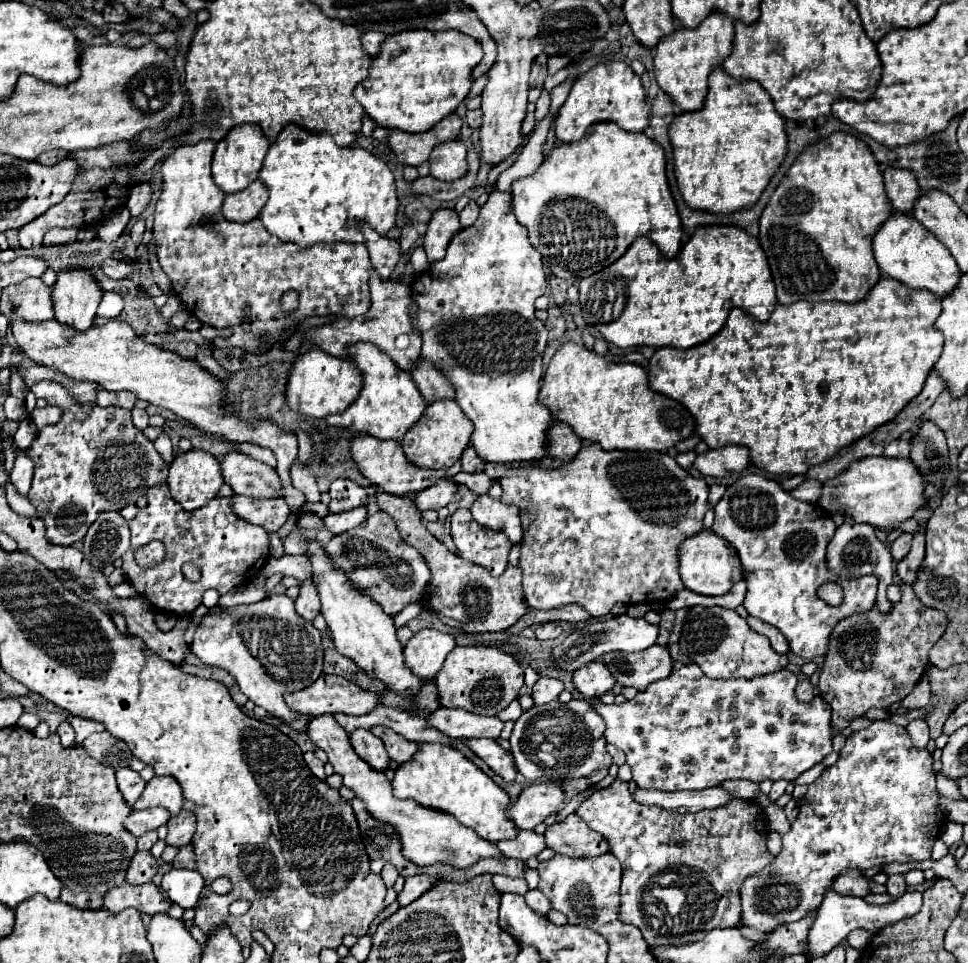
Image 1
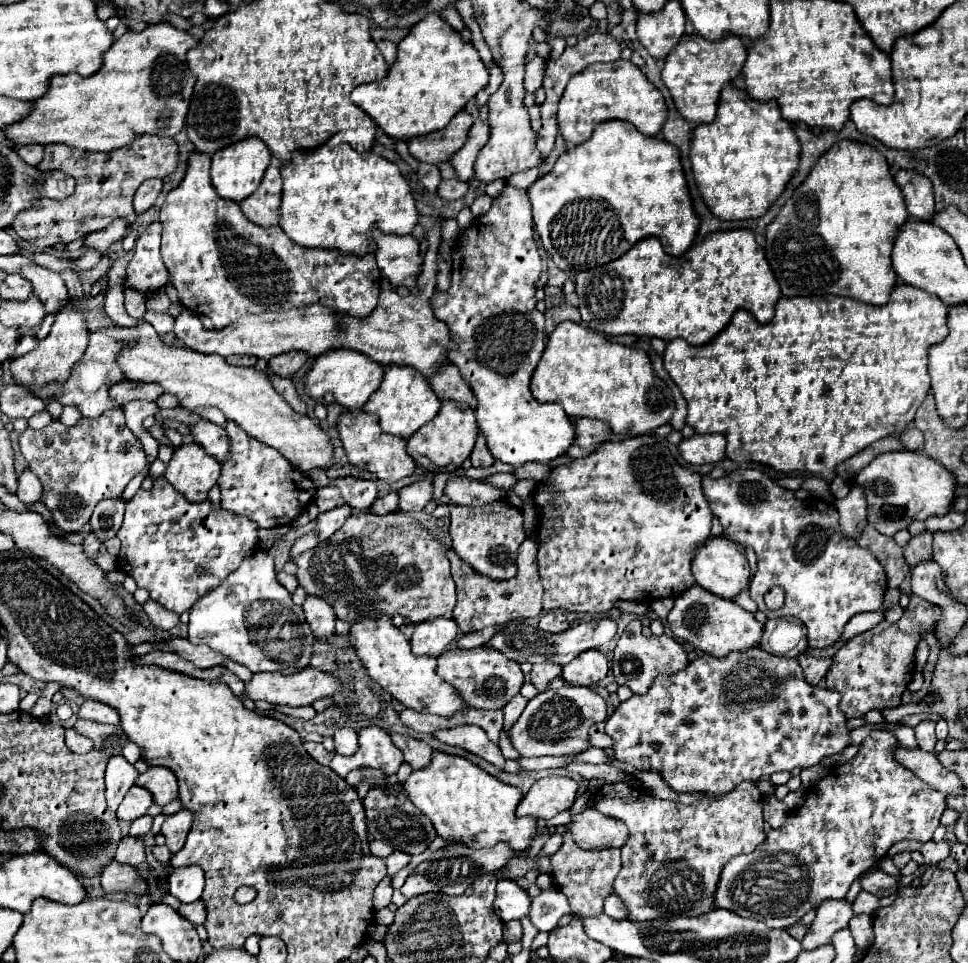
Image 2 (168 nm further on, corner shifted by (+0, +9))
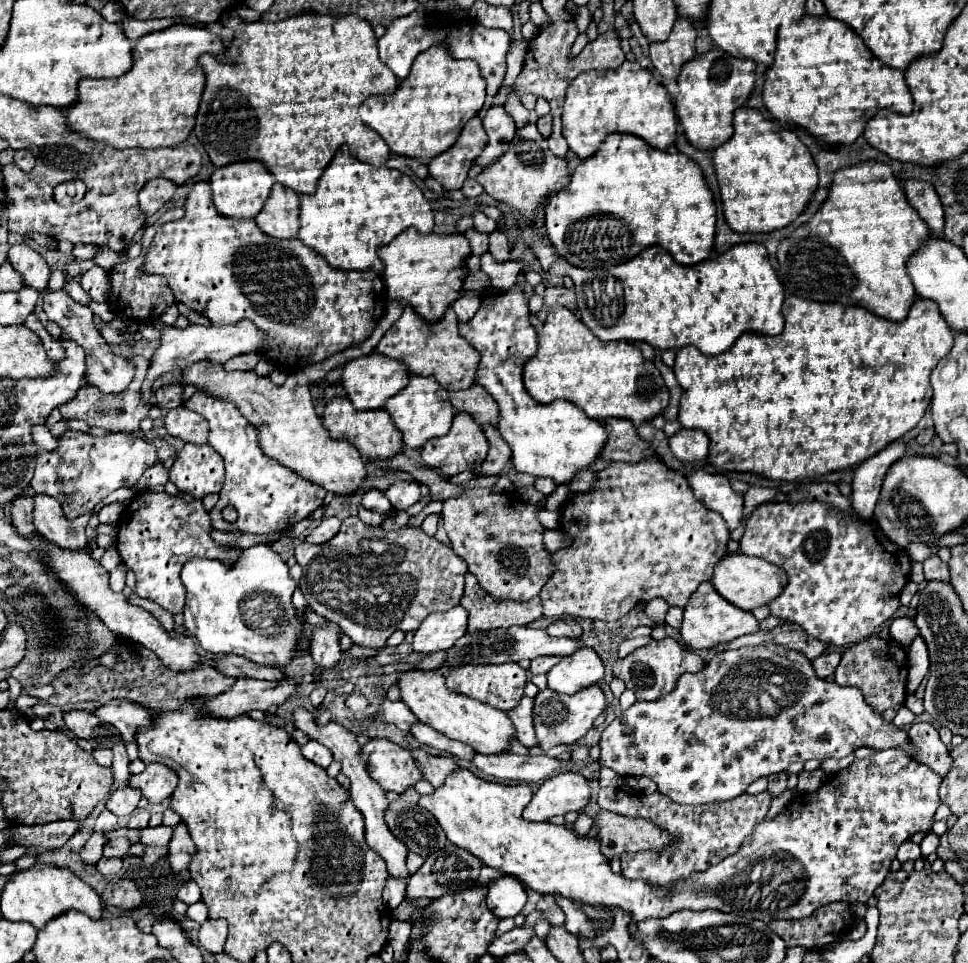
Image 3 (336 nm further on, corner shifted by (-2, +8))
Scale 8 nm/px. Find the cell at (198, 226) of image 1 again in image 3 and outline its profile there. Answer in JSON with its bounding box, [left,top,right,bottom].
[143,181,387,373]

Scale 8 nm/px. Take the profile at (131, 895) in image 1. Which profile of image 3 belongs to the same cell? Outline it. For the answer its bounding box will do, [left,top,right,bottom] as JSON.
[95,857,123,877]

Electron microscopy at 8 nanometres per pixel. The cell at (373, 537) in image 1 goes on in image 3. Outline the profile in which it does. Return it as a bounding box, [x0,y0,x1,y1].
[295,517,467,649]

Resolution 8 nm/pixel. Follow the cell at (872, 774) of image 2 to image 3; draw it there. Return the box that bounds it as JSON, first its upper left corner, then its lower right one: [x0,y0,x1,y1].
[419,749,941,933]

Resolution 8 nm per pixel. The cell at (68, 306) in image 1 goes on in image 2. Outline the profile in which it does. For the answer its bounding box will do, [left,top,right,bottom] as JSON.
[11,298,89,388]

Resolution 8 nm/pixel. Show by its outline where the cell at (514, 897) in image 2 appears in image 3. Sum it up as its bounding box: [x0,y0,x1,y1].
[487,877,527,919]

